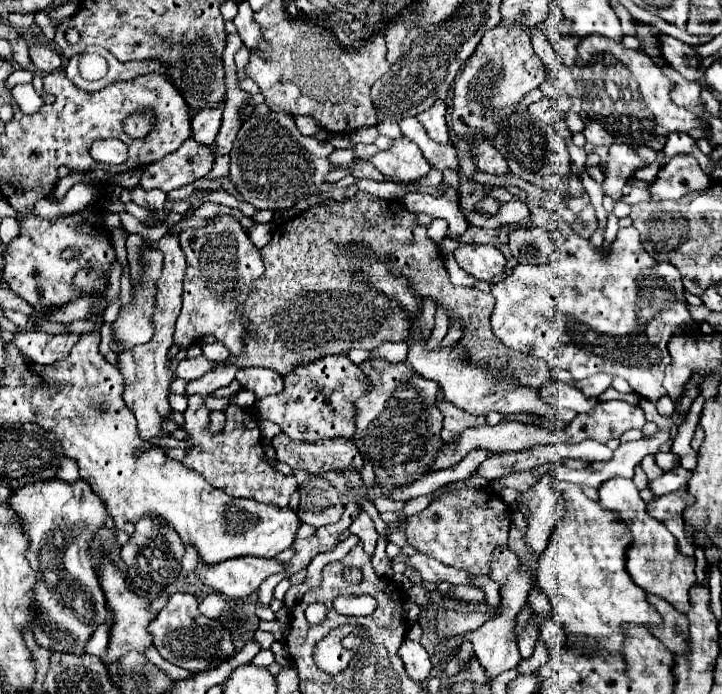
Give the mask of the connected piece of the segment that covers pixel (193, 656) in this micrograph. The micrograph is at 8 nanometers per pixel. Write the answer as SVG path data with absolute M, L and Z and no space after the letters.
M175 593L169 597L167 605L159 611L159 615L151 621L149 633L153 635L153 645L159 651L159 655L191 673L197 673L201 669L207 669L217 657L231 657L235 647L231 641L229 631L215 619L203 617L199 613L199 601L195 595L189 593Z

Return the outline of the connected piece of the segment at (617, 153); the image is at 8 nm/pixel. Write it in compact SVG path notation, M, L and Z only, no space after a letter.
M611 145L611 147L596 146L595 153L602 153L603 158L603 193L613 201L621 199L621 189L625 187L629 175L641 167L645 167L643 159L629 145Z

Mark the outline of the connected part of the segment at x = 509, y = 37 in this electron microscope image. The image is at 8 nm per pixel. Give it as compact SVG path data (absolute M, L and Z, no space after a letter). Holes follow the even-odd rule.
M495 27L487 31L453 85L453 133L461 139L461 135L475 135L475 131L483 131L489 139L493 139L499 127L499 119L483 119L483 113L493 107L501 109L515 105L525 93L537 89L543 83L543 79L543 63L535 55L525 27ZM491 65L499 67L493 69L499 75L483 75L483 71L489 71Z

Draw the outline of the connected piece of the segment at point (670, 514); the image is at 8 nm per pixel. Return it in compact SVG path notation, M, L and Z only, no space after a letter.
M679 489L669 495L655 497L653 501L647 503L647 513L659 523L663 523L675 535L679 543L679 551L687 557L695 555L695 547L691 539L687 539L683 529L683 511L691 507L691 503L695 503L695 499L691 499L691 493L687 489Z

